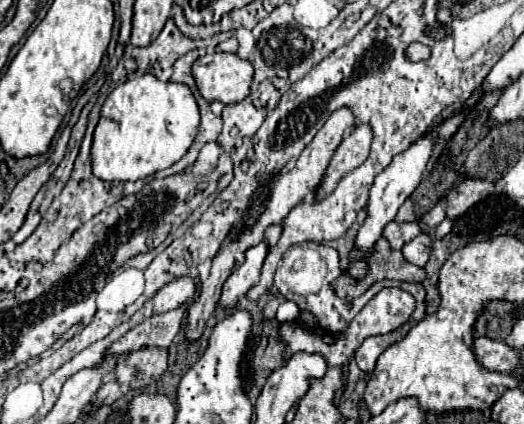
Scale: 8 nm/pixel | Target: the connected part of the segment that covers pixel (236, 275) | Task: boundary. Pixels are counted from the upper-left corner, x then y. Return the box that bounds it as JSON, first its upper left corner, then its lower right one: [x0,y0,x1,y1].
[217,246,267,310]

